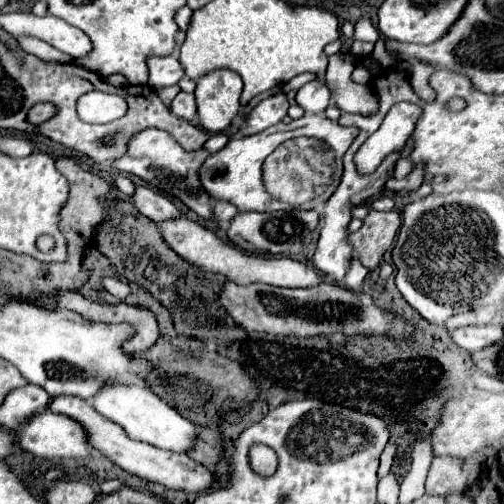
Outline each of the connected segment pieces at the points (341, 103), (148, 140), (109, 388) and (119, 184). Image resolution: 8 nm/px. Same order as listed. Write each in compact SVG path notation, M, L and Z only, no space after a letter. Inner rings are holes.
M343 51L329 57L327 87L335 99L335 105L343 112L371 115L378 110L378 98L369 85L357 85L351 81L355 65L347 61Z
M145 129L141 131L139 135L135 135L129 143L129 149L127 149L127 155L117 159L113 163L115 169L119 171L125 171L125 173L131 173L131 175L137 175L141 177L143 181L151 183L151 187L157 187L161 189L163 193L167 195L173 195L177 197L179 201L183 201L193 213L197 213L199 217L203 219L211 219L213 213L211 213L211 199L209 195L205 193L205 189L201 187L199 183L199 177L197 177L197 171L199 167L203 165L203 161L207 159L207 151L199 149L199 151L183 151L175 139L171 139L171 135L167 135L165 131L157 131L157 129Z
M123 381L103 383L101 389L97 391L97 395L93 397L93 409L99 415L107 417L109 421L121 425L125 429L125 433L129 435L129 439L151 443L159 449L179 451L179 453L185 453L187 449L193 447L197 427L189 419L181 417L165 401L161 401L155 393L151 393L149 389L145 389L141 385L123 383Z
M113 174L113 180L116 187L128 197L133 195L135 191L135 184L129 178Z

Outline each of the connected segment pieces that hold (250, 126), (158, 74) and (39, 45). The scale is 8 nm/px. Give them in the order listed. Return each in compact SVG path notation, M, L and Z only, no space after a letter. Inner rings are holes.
M273 95L263 99L241 123L241 133L253 135L265 131L267 127L277 125L287 115L287 109L289 109L289 101L285 95Z
M165 55L165 57L149 57L149 85L151 87L169 87L181 81L183 67L179 65L177 55Z
M27 35L15 37L15 39L17 39L17 43L21 43L21 49L23 49L23 51L29 51L31 55L37 55L39 59L43 59L43 61L46 62L57 61L62 63L62 56L69 56L51 45L47 45L47 43L41 41L41 39L29 39Z

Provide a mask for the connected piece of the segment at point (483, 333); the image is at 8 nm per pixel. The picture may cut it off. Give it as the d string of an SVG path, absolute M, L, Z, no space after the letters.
M469 325L469 327L459 327L449 331L449 337L457 347L473 353L501 341L503 329L501 325Z

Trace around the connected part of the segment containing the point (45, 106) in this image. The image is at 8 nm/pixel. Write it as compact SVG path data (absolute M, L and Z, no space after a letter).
M37 103L37 105L33 105L33 107L29 109L27 119L29 119L29 123L33 123L33 125L41 125L41 123L49 121L49 117L53 117L55 111L57 111L57 109L55 109L51 103Z

